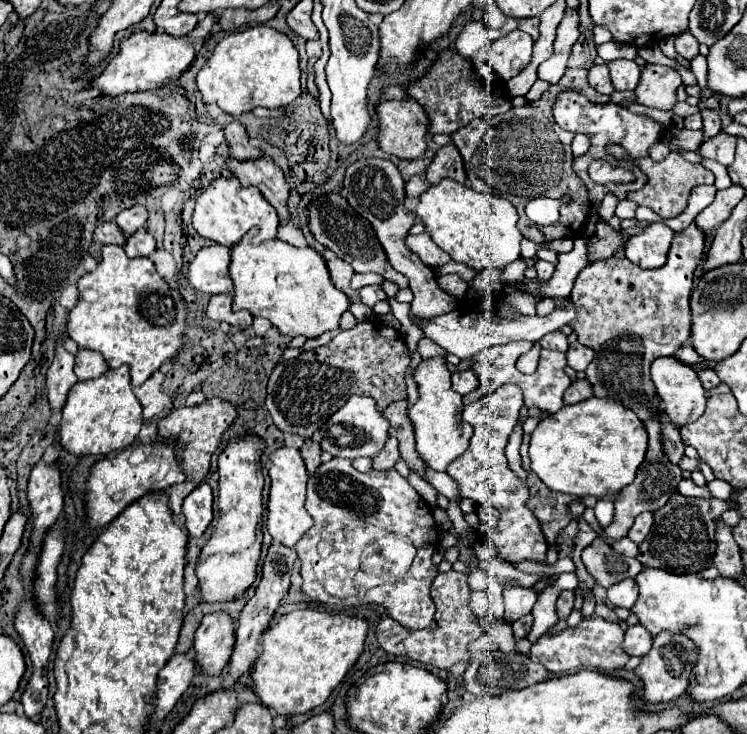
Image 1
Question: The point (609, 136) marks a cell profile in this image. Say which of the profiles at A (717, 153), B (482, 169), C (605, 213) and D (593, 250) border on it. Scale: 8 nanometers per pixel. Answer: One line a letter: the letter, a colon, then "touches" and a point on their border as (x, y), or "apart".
A: apart
B: touches (554, 102)
C: touches (603, 199)
D: touches (594, 230)

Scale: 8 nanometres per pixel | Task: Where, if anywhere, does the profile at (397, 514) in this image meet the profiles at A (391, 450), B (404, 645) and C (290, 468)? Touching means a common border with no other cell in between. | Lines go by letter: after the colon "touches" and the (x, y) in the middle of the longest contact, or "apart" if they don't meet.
A: touches (383, 470)
B: touches (432, 616)
C: touches (306, 511)

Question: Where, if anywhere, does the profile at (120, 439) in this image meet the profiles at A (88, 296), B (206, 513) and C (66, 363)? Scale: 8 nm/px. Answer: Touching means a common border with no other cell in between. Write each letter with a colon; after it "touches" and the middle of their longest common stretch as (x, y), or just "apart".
A: touches (107, 365)
B: apart
C: touches (74, 384)

